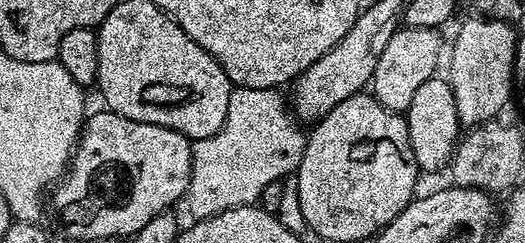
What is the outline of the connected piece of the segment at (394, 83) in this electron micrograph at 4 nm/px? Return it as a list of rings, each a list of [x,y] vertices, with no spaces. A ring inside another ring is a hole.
[[[401,26],[399,31],[390,37],[386,49],[382,49],[382,57],[378,57],[378,65],[374,65],[374,73],[370,84],[370,94],[374,96],[386,109],[407,112],[414,92],[421,85],[437,74],[436,66],[441,66],[440,34],[435,27]]]

